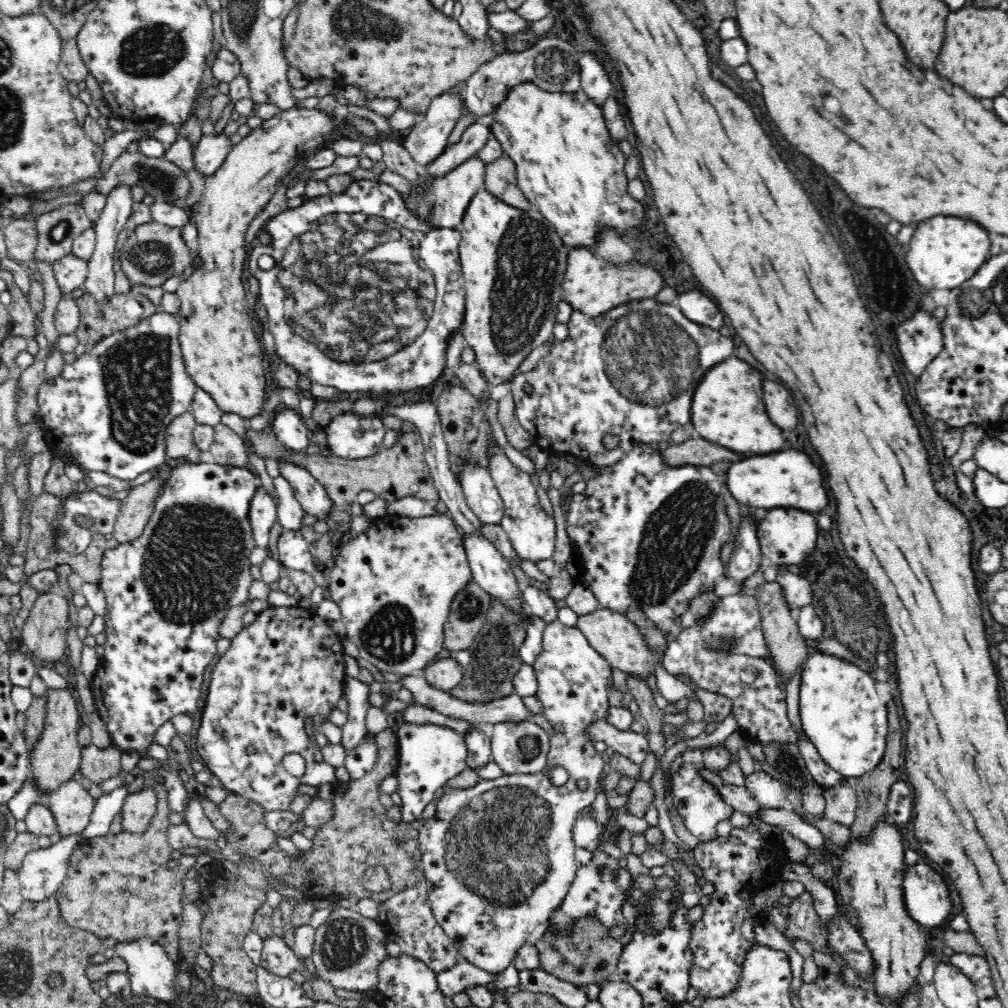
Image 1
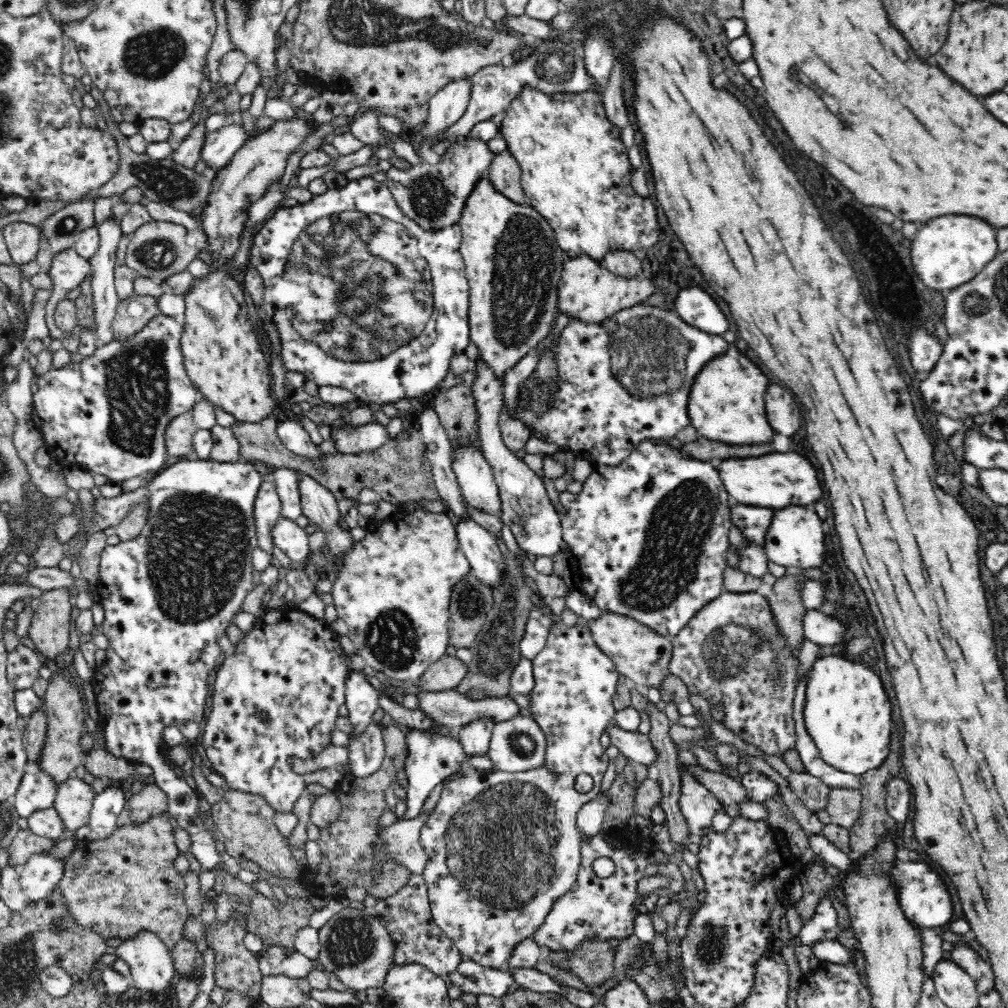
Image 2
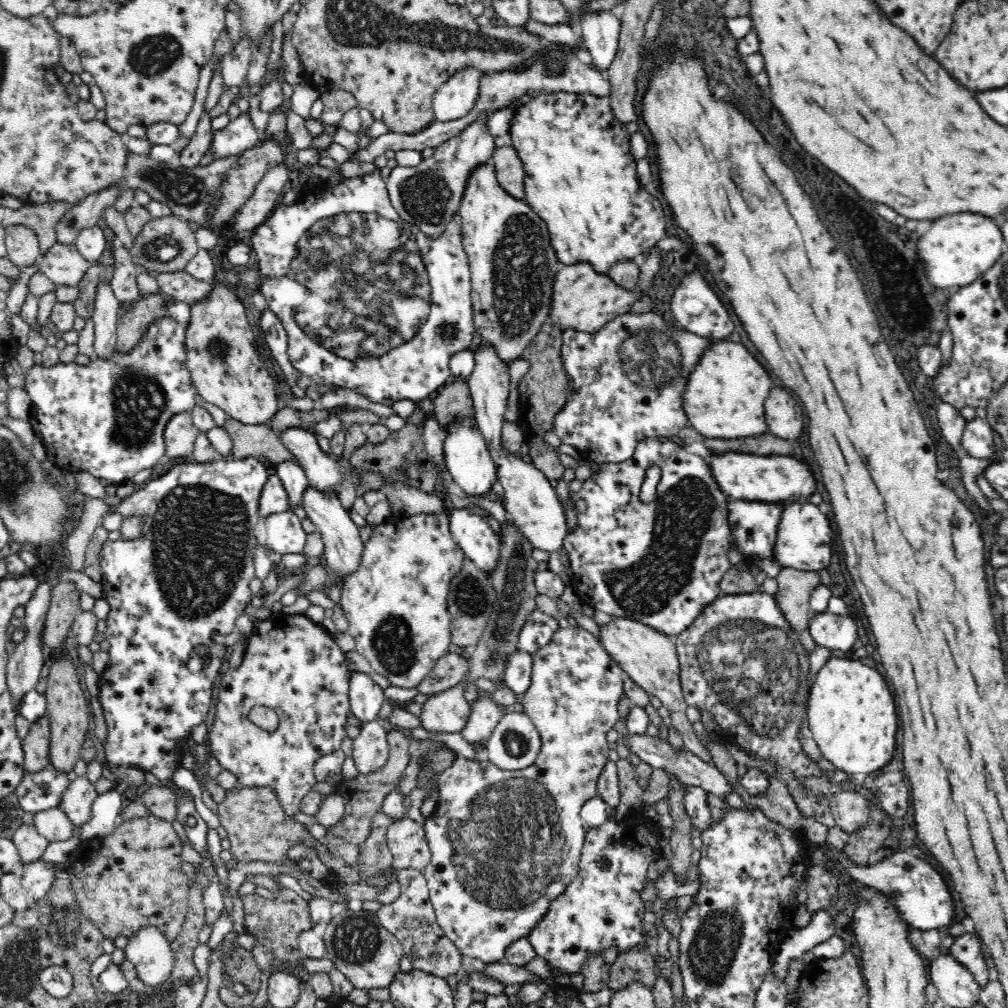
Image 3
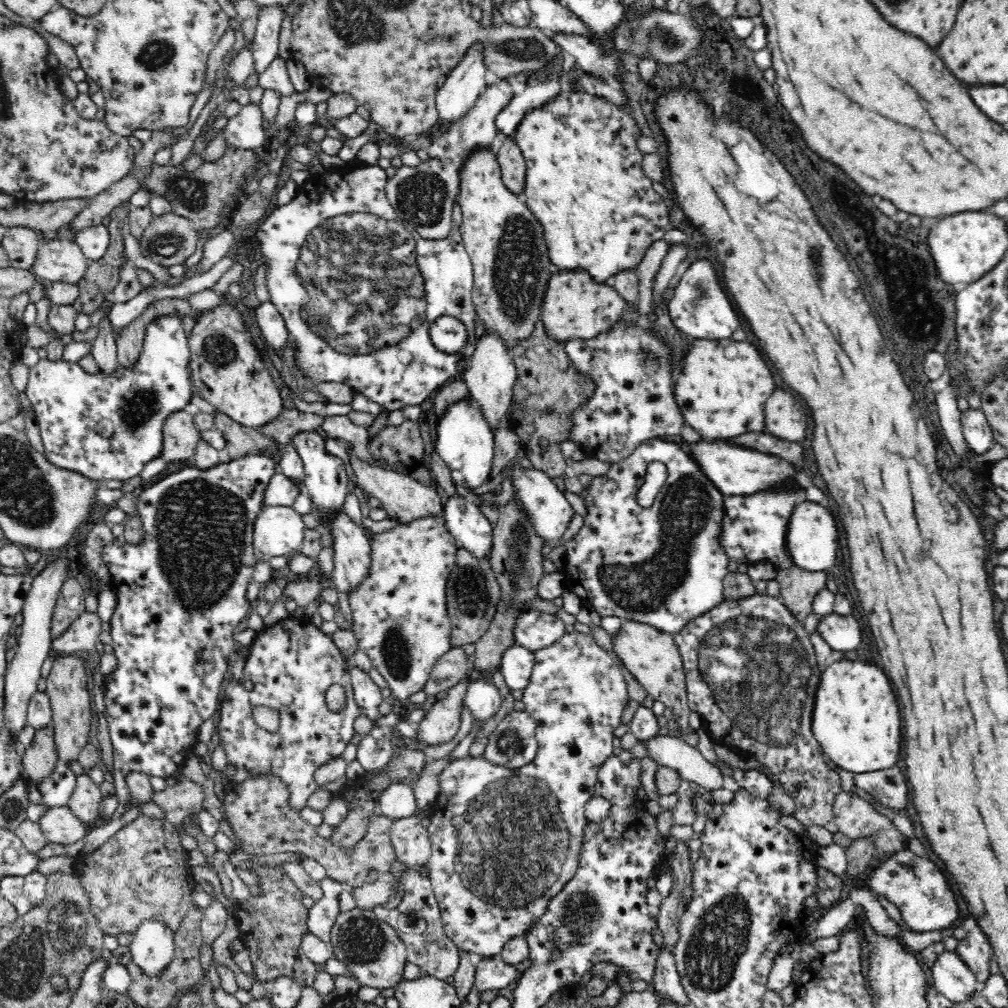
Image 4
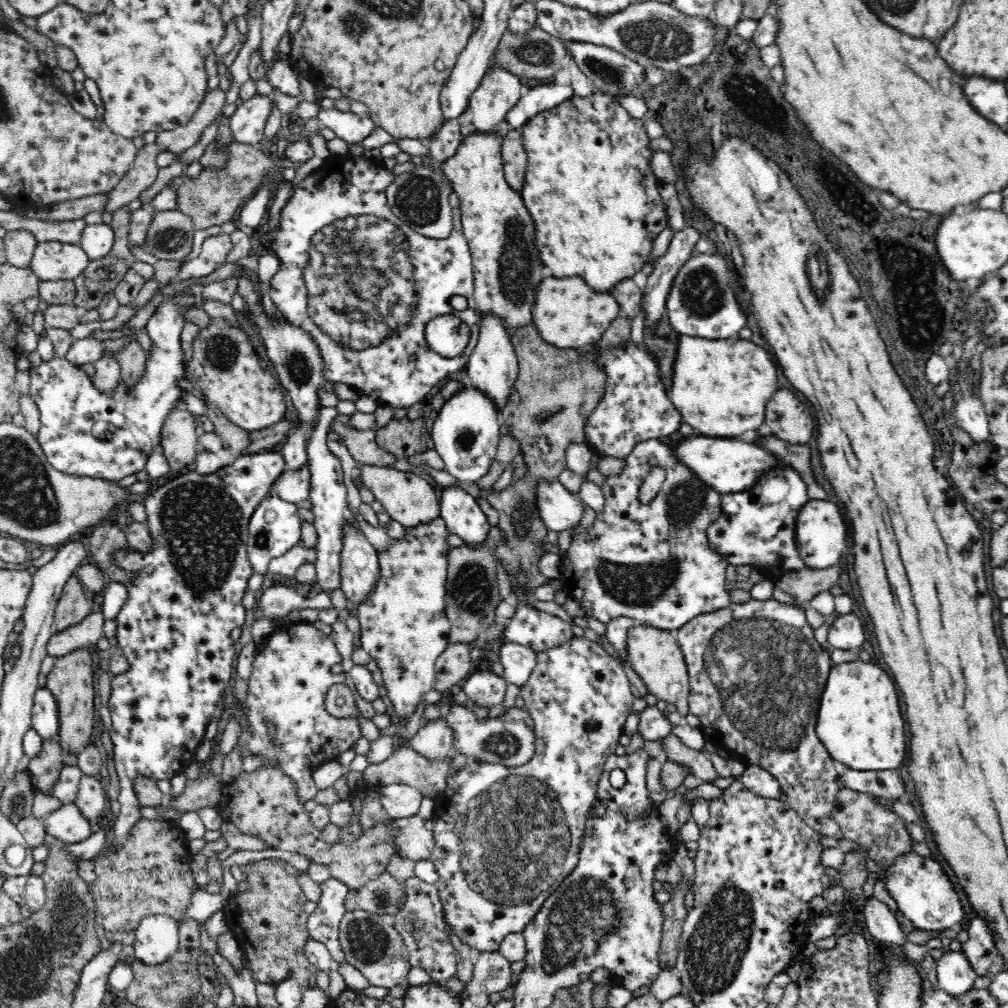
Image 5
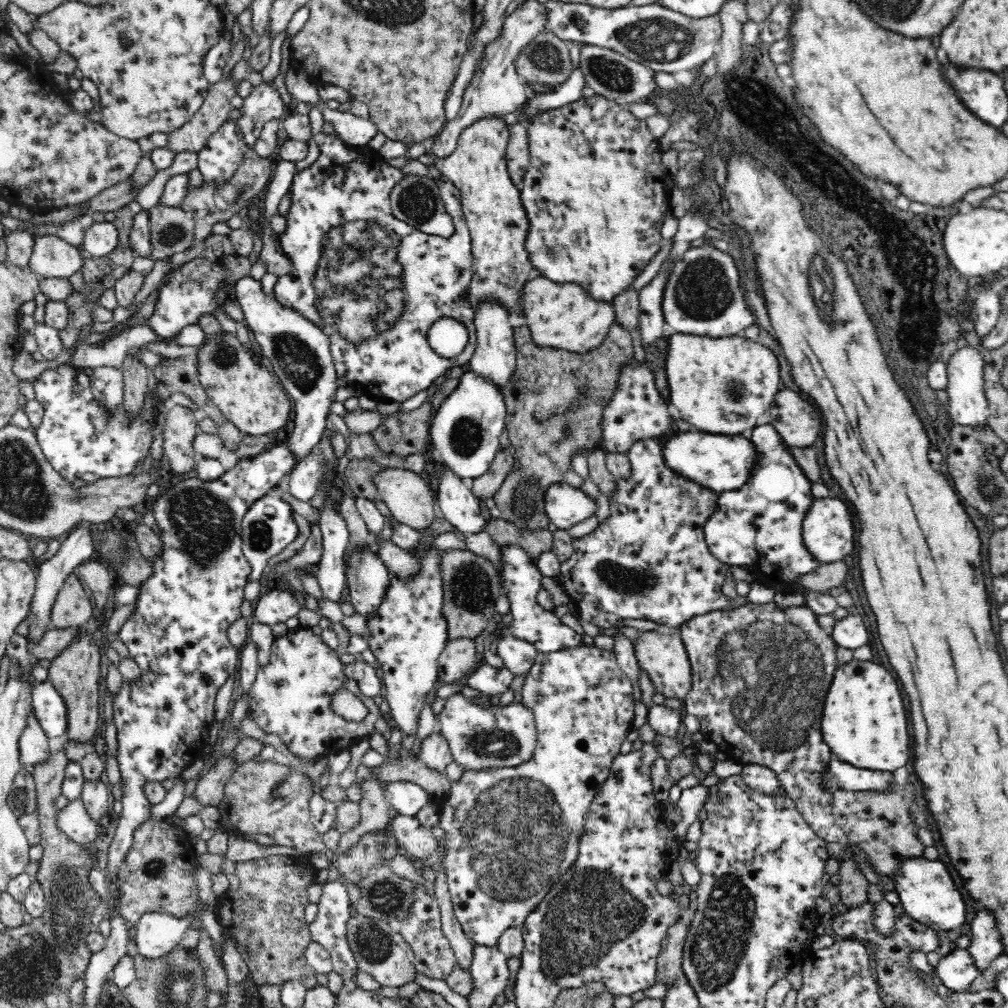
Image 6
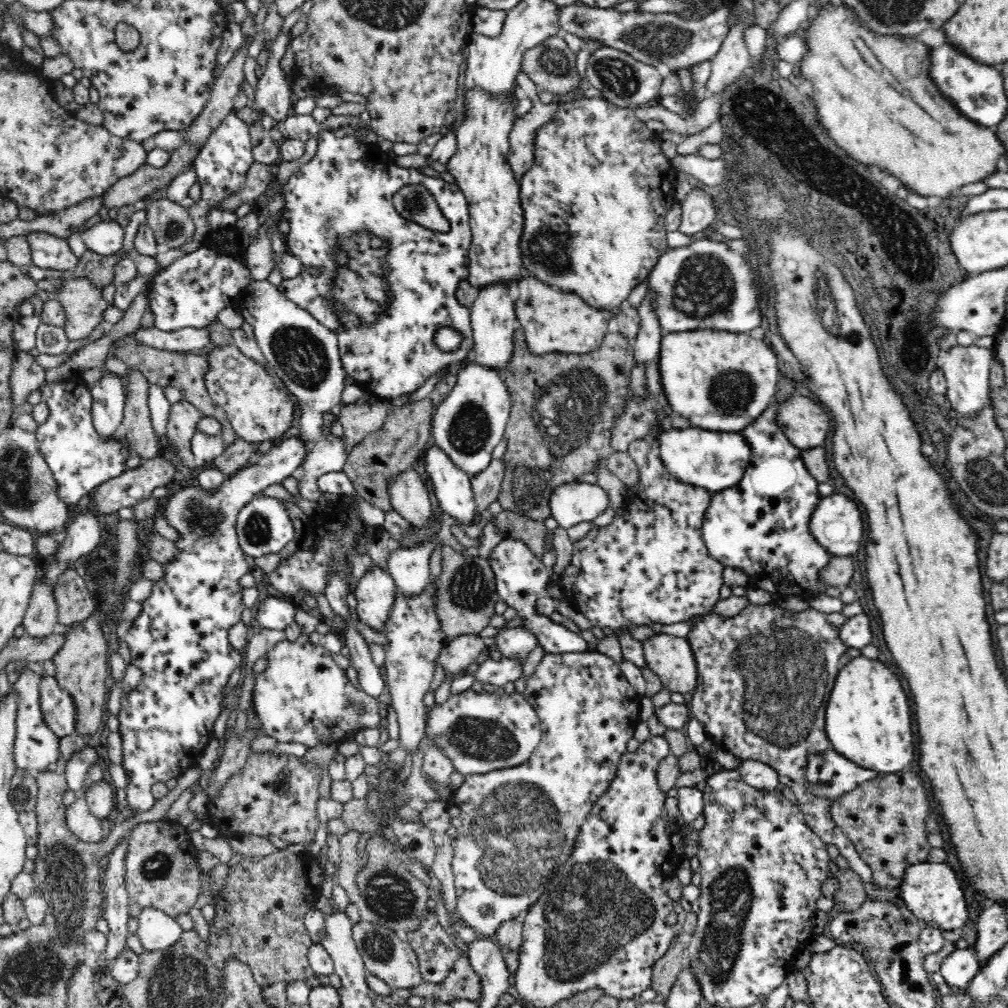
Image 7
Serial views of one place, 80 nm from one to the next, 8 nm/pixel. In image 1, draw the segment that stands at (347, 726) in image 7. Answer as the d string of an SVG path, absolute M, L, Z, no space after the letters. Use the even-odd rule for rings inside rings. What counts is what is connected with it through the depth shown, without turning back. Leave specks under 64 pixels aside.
M299 605L297 606L269 606L262 612L255 616L255 620L242 627L240 632L232 638L231 647L220 657L212 668L210 674L210 683L208 684L208 696L206 696L204 712L201 715L200 728L196 733L196 750L206 770L223 788L228 789L228 792L236 793L247 800L252 800L258 804L265 812L266 811L288 811L292 800L298 795L297 788L300 784L308 784L308 786L320 786L320 784L333 783L335 780L335 770L327 763L317 763L315 758L315 749L310 742L311 717L314 714L320 714L323 720L328 719L330 710L336 706L336 702L340 700L343 695L343 684L346 673L346 666L344 665L344 656L346 656L342 639L336 635L331 625L324 621L324 617L316 614L315 610L306 609ZM288 754L300 754L306 762L305 774L301 778L297 778L289 774L283 766L283 758Z

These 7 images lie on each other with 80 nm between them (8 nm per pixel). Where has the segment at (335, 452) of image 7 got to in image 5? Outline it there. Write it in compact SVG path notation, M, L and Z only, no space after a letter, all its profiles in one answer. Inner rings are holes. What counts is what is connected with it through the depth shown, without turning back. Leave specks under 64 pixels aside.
M308 464L297 471L284 471L272 484L276 490L276 497L298 505L303 500L309 498L310 473L308 473Z

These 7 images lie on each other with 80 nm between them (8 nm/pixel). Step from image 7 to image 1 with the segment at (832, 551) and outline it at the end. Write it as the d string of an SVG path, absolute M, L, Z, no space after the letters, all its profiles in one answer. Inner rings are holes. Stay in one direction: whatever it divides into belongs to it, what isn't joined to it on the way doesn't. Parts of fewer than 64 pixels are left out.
M774 508L764 511L761 520L757 522L757 538L760 550L766 562L778 564L798 564L810 552L814 552L816 536L818 536L817 517L798 509Z

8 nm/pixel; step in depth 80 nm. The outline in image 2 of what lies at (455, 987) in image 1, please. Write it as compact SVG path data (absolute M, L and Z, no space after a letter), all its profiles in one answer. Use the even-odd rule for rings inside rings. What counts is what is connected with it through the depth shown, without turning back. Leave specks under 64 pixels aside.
M461 960L460 964L446 974L444 980L458 986L461 992L472 994L490 994L497 999L508 992L515 983L511 975L511 967L506 969L484 968L472 960Z

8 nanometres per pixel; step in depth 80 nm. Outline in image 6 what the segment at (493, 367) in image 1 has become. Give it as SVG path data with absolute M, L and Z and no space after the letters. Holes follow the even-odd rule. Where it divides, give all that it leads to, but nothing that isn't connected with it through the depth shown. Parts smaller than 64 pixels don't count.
M486 117L485 119L472 123L472 126L469 126L465 131L462 131L462 134L459 136L457 142L457 147L450 156L447 156L446 158L438 158L438 156L434 156L434 152L432 152L432 150L426 151L425 154L433 159L433 163L442 174L442 178L454 183L454 186L460 189L462 213L464 213L464 221L466 221L466 227L468 227L468 232L470 233L471 253L473 257L472 271L474 272L474 274L473 280L470 284L470 295L476 301L476 304L482 304L482 302L498 302L501 306L504 306L505 310L509 311L509 314L514 312L514 314L518 315L519 317L526 317L526 313L524 313L523 308L524 305L522 305L522 298L524 298L524 288L528 286L528 282L530 282L530 279L534 278L534 276L540 277L540 271L536 271L536 269L534 269L534 265L532 265L532 261L530 261L530 253L528 253L528 250L526 248L530 223L523 202L521 201L519 187L512 183L512 179L510 179L510 175L508 175L505 155L506 144L508 144L508 136L509 127L506 126L502 117L496 117L495 119L494 117L492 117L491 119L490 117Z

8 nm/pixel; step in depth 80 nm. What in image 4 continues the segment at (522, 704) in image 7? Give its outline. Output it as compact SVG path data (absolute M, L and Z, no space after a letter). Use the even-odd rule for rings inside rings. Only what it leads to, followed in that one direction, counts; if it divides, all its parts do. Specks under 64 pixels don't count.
M510 710L497 726L483 758L510 770L531 764L540 747L536 737L536 721L530 714L525 710Z

